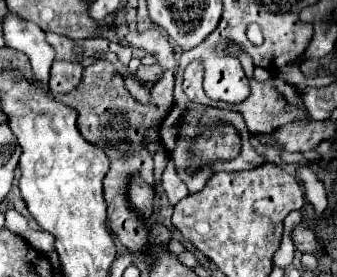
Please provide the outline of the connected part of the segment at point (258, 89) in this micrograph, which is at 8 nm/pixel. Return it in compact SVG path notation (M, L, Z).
M234 47L232 53L240 59L240 63L242 63L242 67L244 67L244 71L246 71L246 77L248 77L248 81L250 81L250 95L248 95L248 99L244 99L242 103L212 101L212 99L204 93L200 81L194 81L194 83L188 83L188 81L186 81L186 83L184 83L184 91L186 91L186 95L188 95L192 101L202 103L202 105L212 105L212 107L222 107L222 109L232 109L232 111L242 113L242 115L244 115L244 121L246 121L246 125L248 125L248 131L254 133L254 135L256 135L256 133L272 133L272 131L276 131L278 127L282 127L282 125L286 125L286 123L290 123L290 121L294 121L294 119L308 117L306 111L304 111L304 105L302 105L302 99L300 99L300 93L296 91L296 87L284 83L284 81L278 79L278 77L270 77L270 79L264 81L264 83L254 81L254 77L252 77L252 71L254 71L252 57L250 57L244 49L238 49L238 47Z

